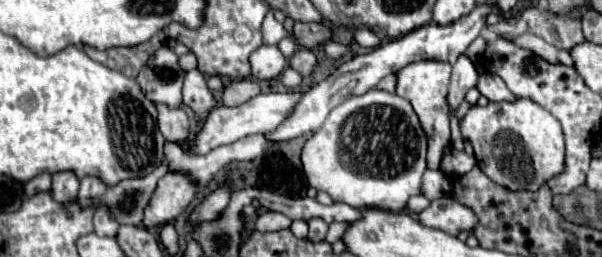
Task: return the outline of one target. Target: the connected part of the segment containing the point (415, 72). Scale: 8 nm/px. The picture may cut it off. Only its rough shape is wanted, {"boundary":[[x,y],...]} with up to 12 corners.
{"boundary":[[416,61],[396,73],[428,137],[428,167],[450,143],[450,63]]}

